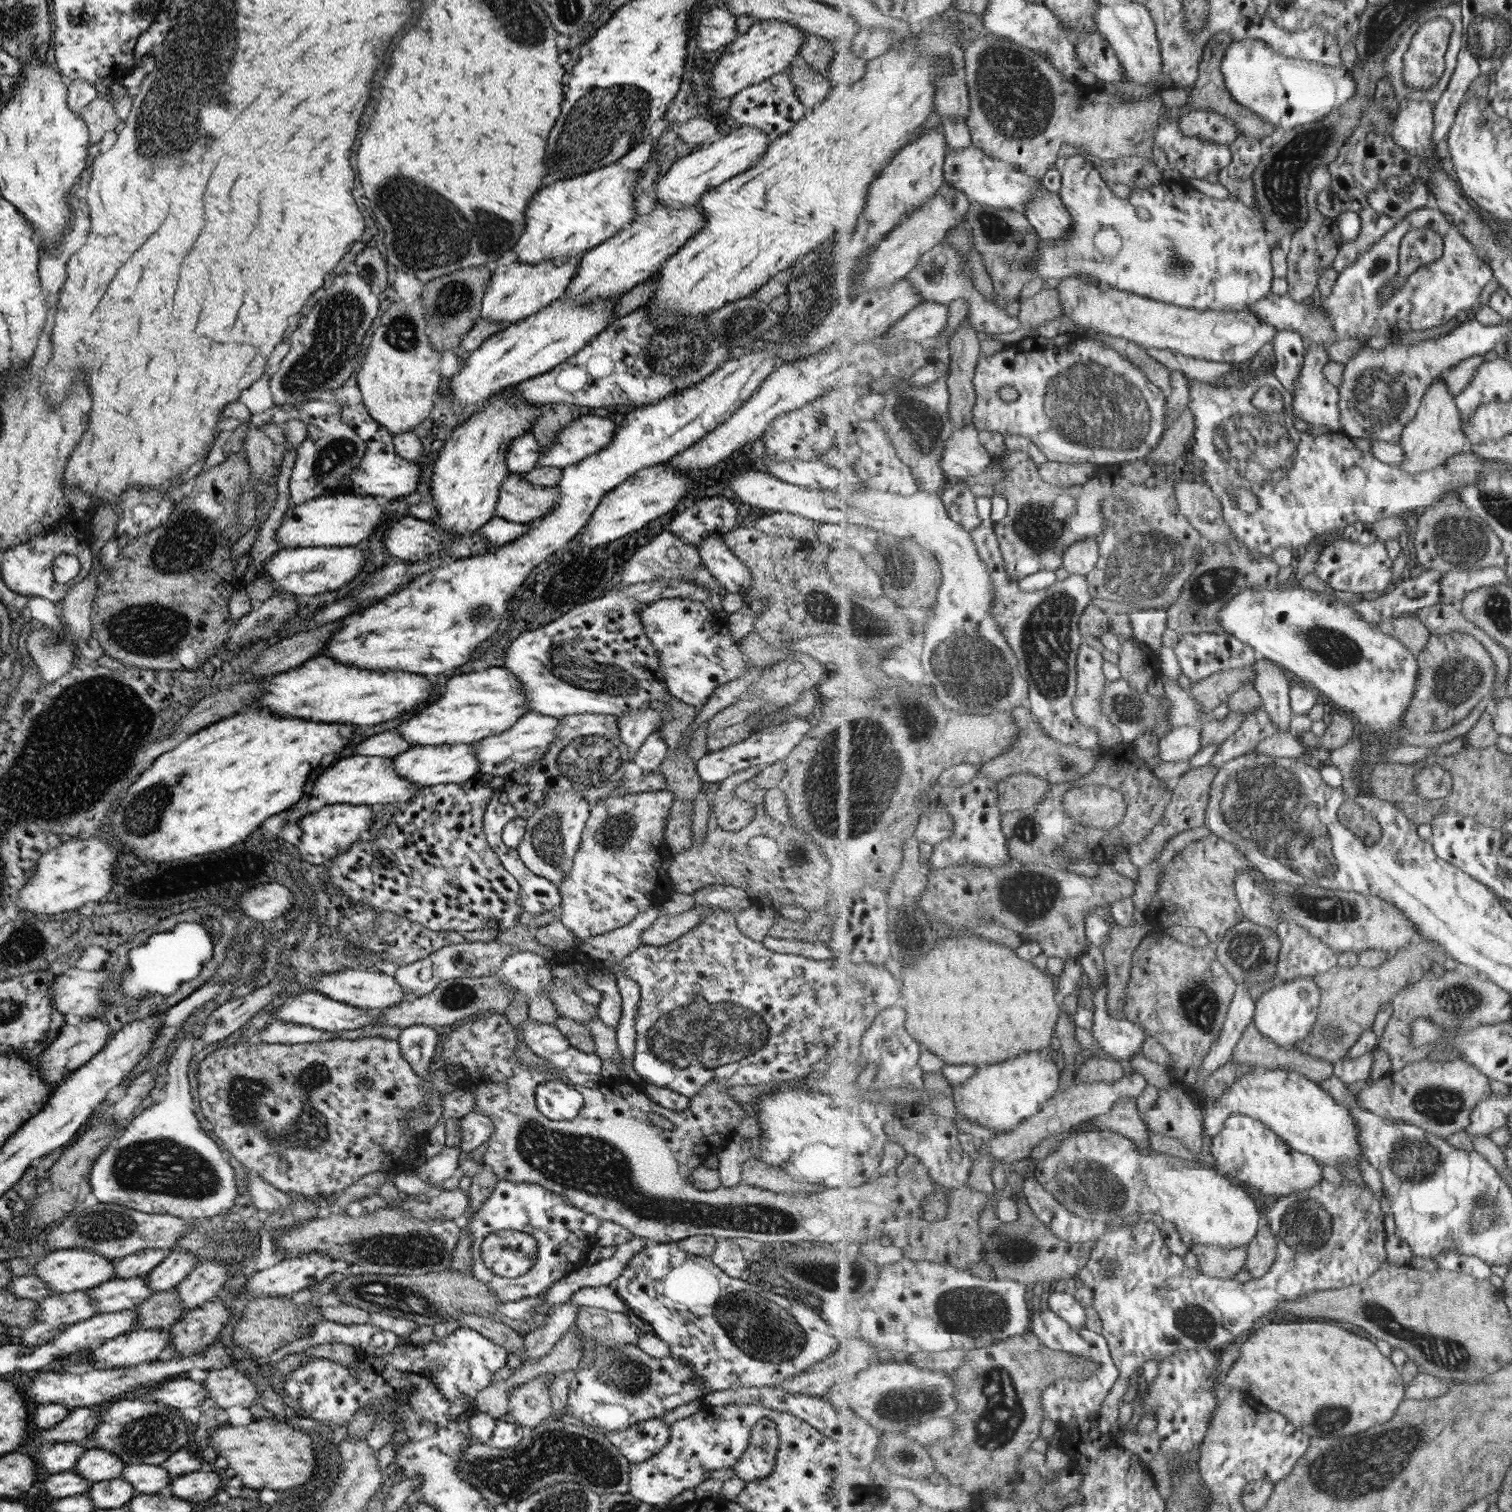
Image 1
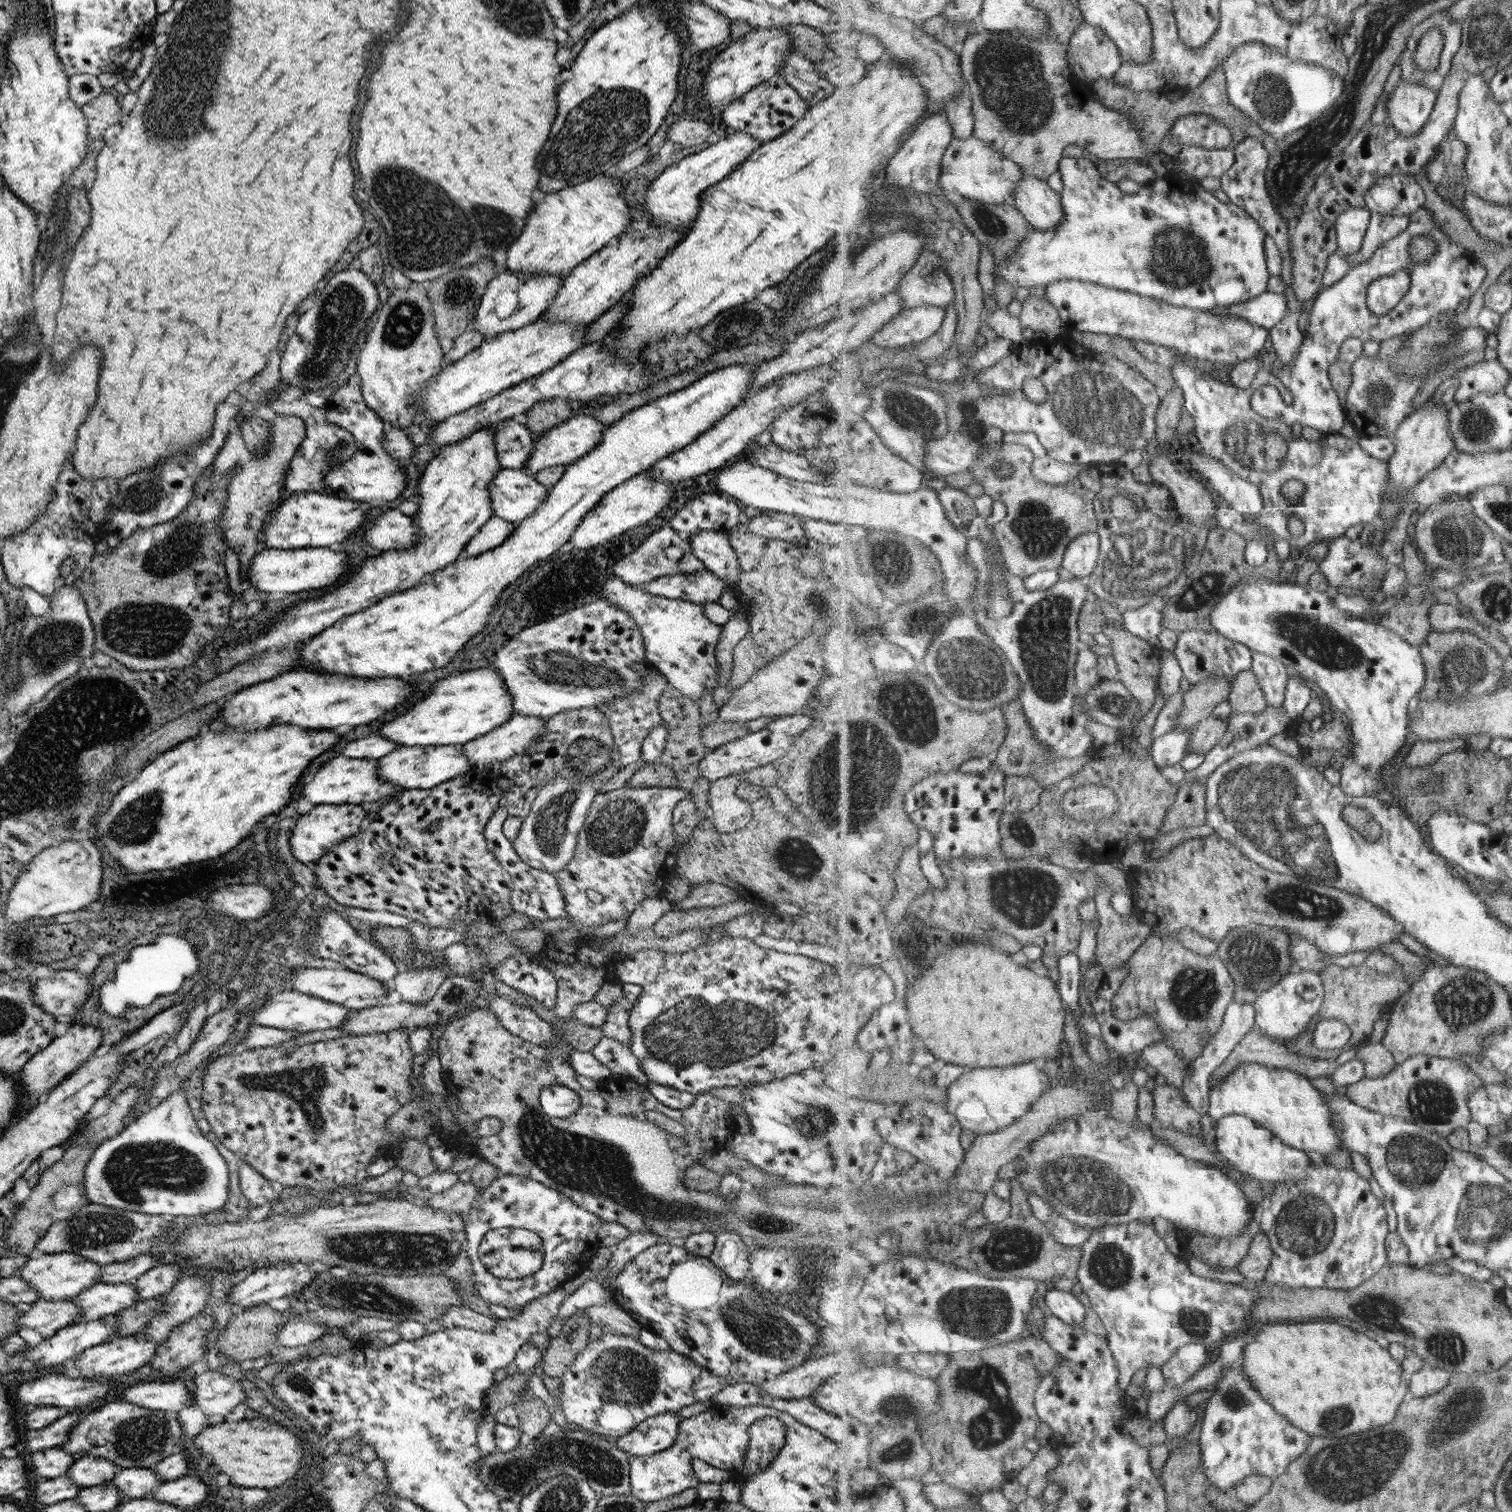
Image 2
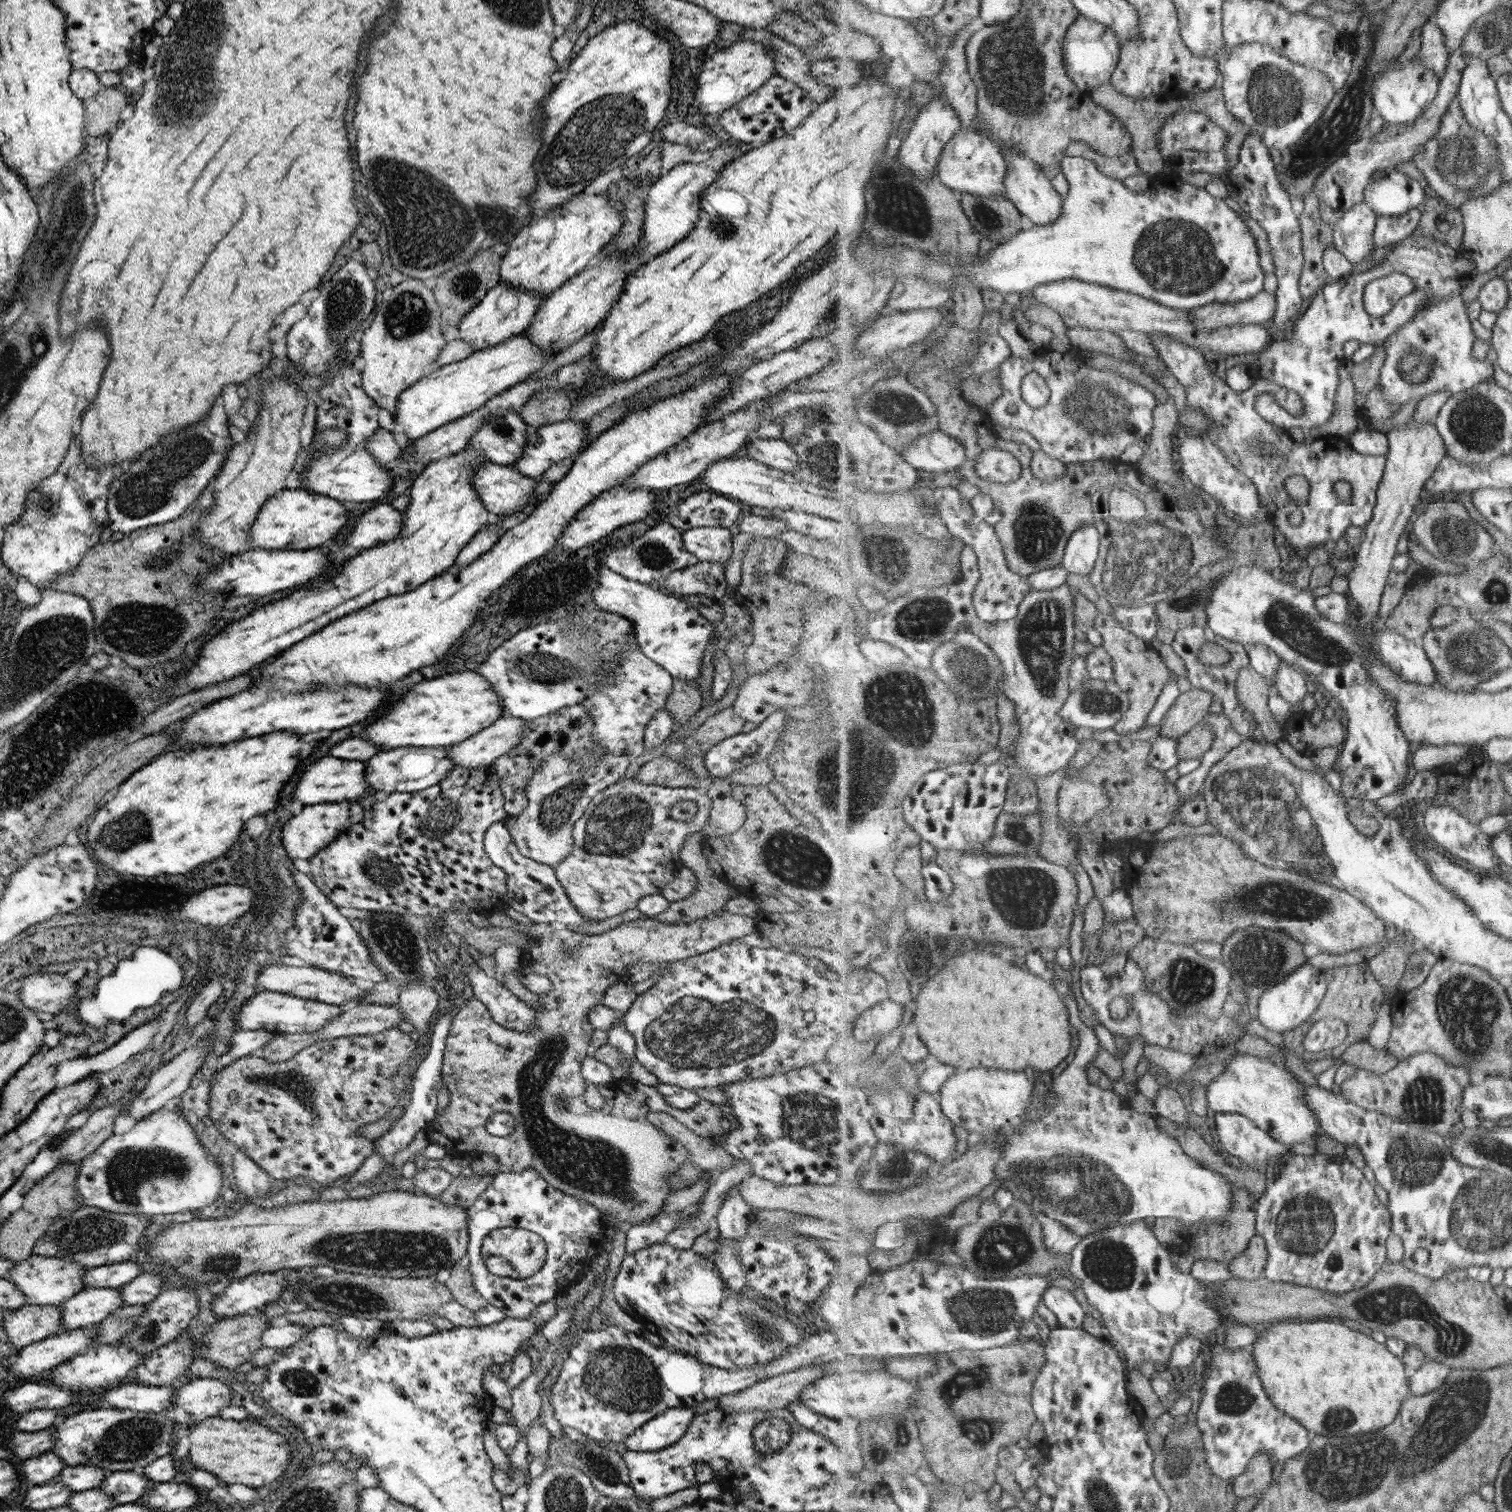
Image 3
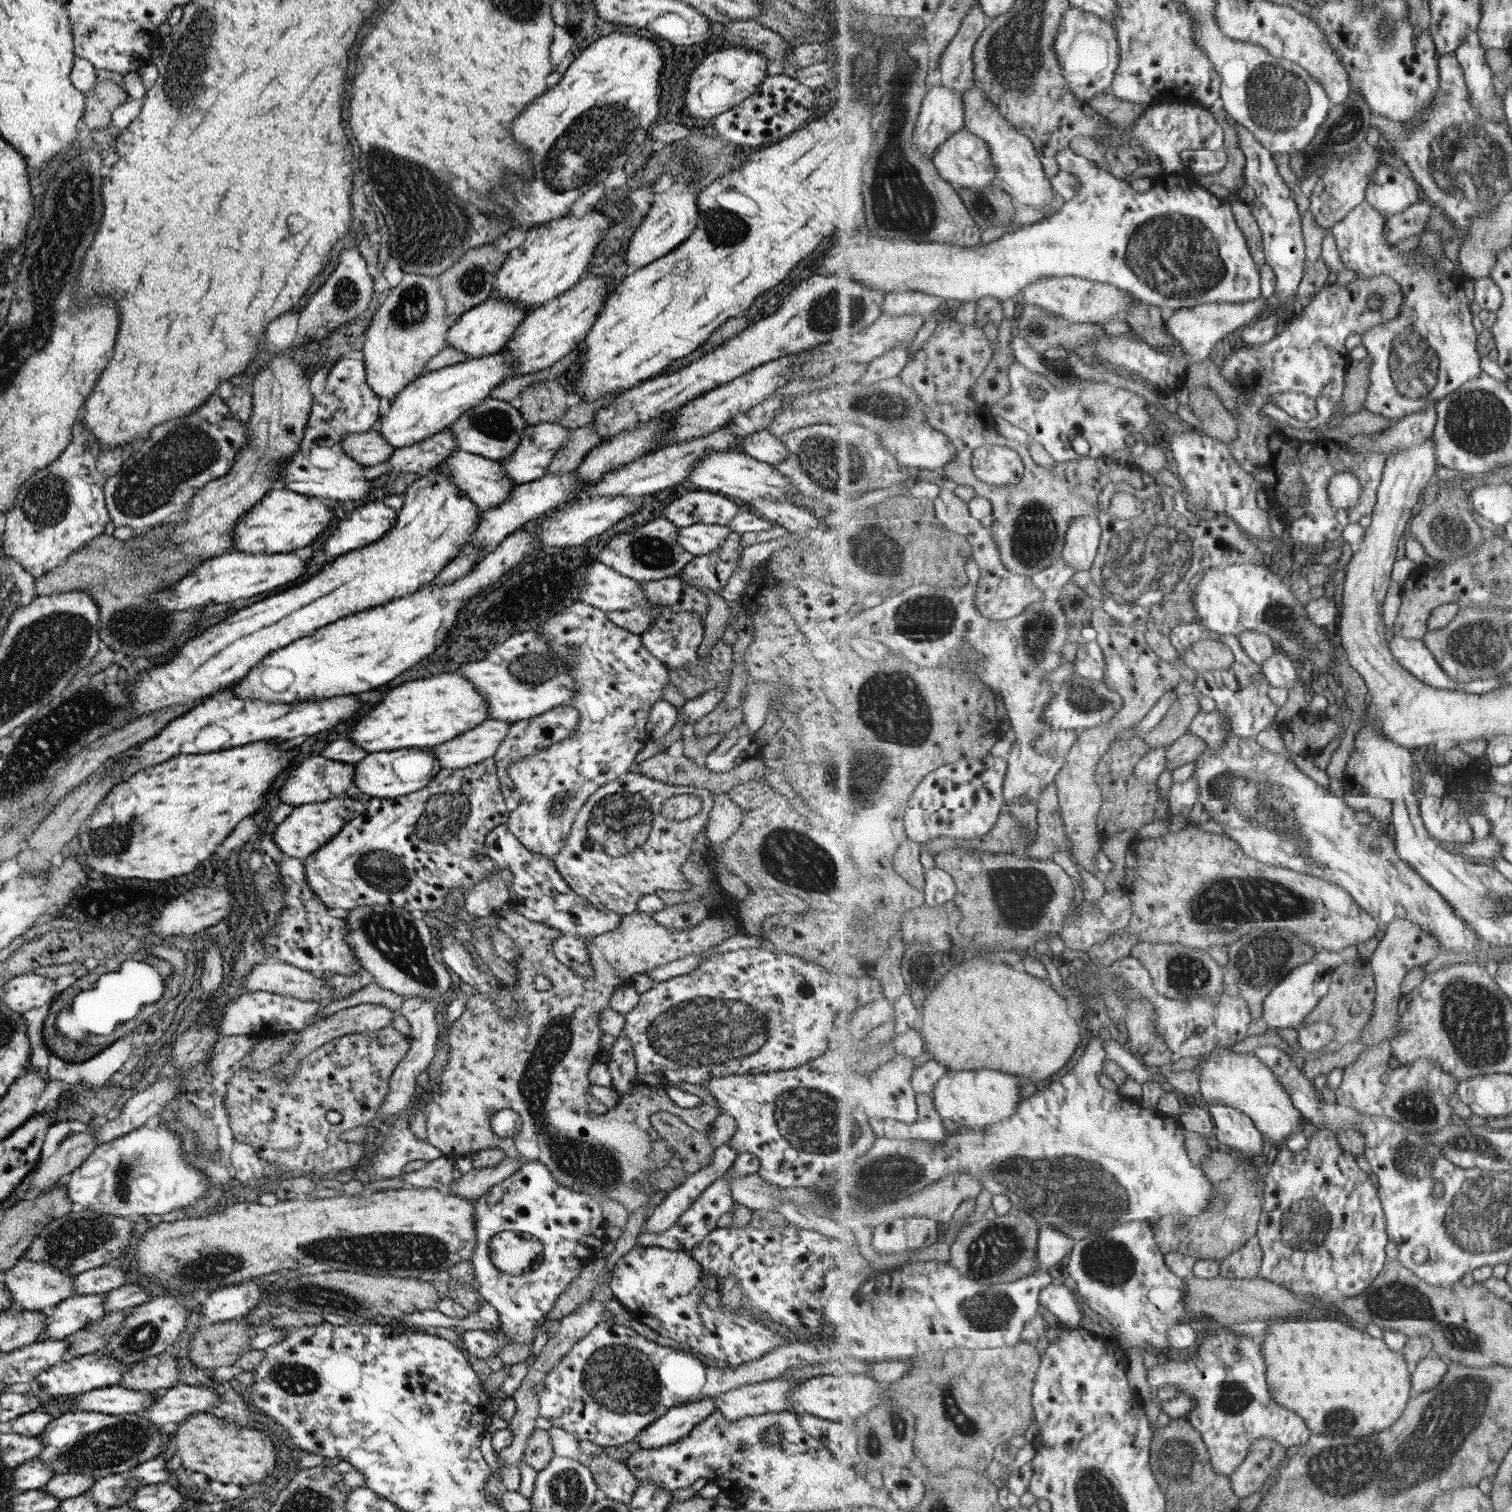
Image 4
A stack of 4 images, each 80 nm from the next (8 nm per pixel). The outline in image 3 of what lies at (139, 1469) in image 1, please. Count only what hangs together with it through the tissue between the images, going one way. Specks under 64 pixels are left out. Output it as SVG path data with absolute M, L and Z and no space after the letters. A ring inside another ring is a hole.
M116 1471L105 1476L100 1488L118 1505L136 1502L150 1484L151 1482L143 1478L139 1471Z

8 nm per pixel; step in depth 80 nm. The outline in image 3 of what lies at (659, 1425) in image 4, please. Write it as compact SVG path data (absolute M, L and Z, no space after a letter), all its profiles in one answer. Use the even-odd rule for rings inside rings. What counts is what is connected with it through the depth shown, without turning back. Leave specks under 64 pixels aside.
M691 1407L667 1408L636 1428L621 1442L619 1448L633 1452L653 1452L671 1446L683 1436L687 1425L695 1416L697 1413Z

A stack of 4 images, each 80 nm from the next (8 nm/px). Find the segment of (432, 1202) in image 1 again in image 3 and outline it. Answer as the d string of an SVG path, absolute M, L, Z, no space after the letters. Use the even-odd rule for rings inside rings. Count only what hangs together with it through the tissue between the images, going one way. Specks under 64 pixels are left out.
M471 1174L469 1177L452 1177L449 1186L437 1195L443 1204L467 1208L483 1192L490 1180L497 1174Z

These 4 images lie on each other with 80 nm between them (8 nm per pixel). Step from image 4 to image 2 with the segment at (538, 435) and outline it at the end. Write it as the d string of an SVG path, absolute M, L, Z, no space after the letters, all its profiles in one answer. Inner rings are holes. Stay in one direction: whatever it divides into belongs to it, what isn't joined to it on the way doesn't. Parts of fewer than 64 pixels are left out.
M577 415L560 423L557 427L545 430L539 437L532 438L533 451L531 451L529 461L524 464L523 471L533 475L547 467L566 466L575 462L581 456L587 455L587 452L591 451L591 449L597 447L605 428L606 426L603 426L601 422L597 422L595 417Z

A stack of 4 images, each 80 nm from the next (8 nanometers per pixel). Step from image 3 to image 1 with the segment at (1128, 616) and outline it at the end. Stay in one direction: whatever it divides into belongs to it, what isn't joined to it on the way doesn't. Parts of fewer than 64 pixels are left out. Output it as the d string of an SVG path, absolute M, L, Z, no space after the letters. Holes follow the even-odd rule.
M1157 609L1138 610L1129 613L1133 636L1147 645L1156 653L1161 652L1163 646L1163 634L1167 632L1167 614Z

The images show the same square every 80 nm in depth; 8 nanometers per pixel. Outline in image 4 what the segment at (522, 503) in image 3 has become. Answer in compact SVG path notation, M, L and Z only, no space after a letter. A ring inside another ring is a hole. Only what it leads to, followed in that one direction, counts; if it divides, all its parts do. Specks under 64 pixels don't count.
M455 450L453 455L449 455L447 459L439 462L434 468L442 473L447 473L452 481L467 495L473 504L476 504L479 509L487 508L488 506L499 506L516 487L508 474L502 469L498 462L486 460L481 456Z

